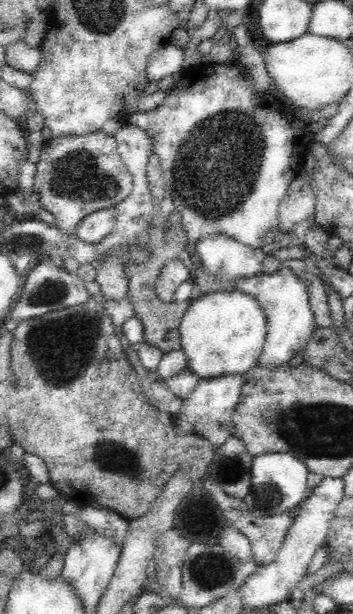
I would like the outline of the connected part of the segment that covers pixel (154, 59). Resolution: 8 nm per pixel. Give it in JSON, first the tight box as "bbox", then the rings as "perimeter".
{"bbox":[147,42,184,82],"perimeter":[[[170,42],[158,47],[150,56],[147,66],[147,75],[150,81],[156,82],[175,72],[184,69],[184,47],[176,47]]]}

